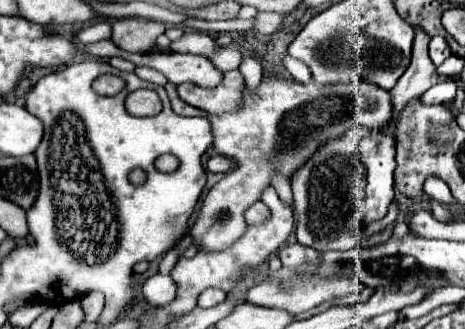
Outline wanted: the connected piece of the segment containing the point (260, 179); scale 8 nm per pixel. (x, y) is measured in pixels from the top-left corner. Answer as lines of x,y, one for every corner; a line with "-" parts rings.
268,77
256,93
244,89
244,105
240,111
208,119
212,123
216,151
230,157
238,167
210,189
190,235
198,251
224,251
224,247
230,247
248,227
244,211
260,199
274,171
292,177
292,171
296,171
320,143
346,133
354,125
364,123
368,129
388,125
392,119
392,101
388,91
370,83
320,85
312,81
302,85

